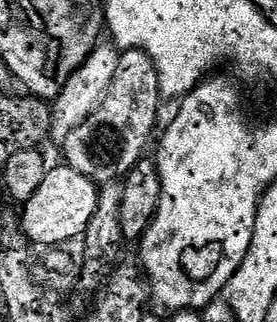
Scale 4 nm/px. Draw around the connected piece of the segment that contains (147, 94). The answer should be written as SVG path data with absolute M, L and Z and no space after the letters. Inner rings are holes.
M141 49L127 50L121 56L120 70L114 75L114 83L110 83L110 95L106 95L102 107L63 141L63 160L100 187L126 178L140 161L145 160L147 153L144 152L160 117L160 101L160 80L152 55Z

